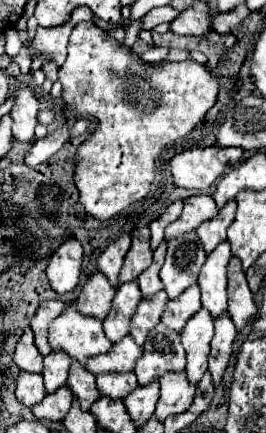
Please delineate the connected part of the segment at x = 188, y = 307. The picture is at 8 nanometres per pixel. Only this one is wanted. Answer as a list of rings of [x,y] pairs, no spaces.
[[[189,286],[179,298],[169,298],[161,322],[167,328],[173,330],[183,330],[187,320],[199,310],[201,300],[199,300],[199,286]]]

